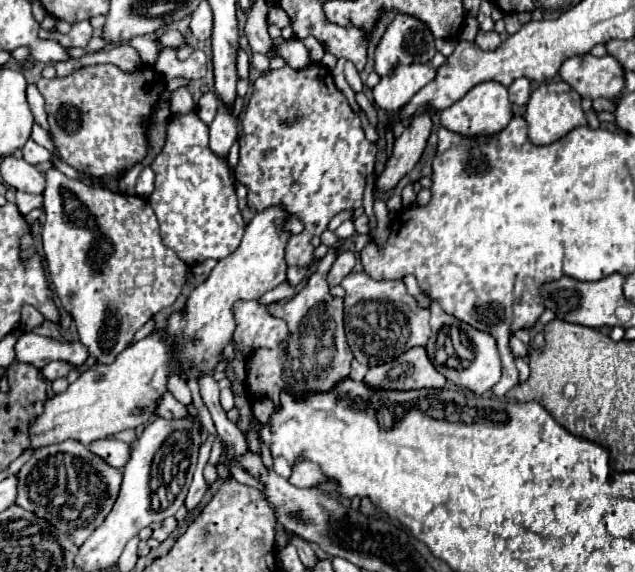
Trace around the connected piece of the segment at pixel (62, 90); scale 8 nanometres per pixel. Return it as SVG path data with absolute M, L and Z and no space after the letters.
M92 65L74 71L64 79L40 79L38 91L46 99L46 113L50 123L50 137L58 151L58 159L80 173L88 173L92 177L120 179L128 173L136 163L140 163L148 153L148 125L146 121L154 113L164 89L164 77L152 65L140 65L136 71L126 73L116 65Z

